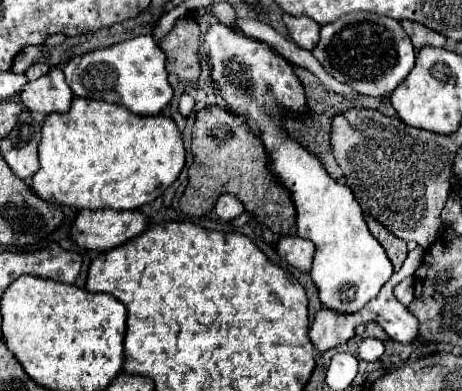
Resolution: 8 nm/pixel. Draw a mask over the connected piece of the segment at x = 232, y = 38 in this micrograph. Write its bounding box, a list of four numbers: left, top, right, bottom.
[205,26,393,314]

